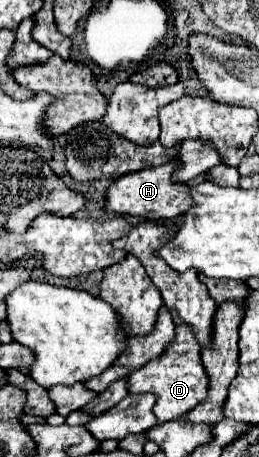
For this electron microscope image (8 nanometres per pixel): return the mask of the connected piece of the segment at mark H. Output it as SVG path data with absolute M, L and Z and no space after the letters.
M169 159L165 165L153 169L141 169L137 173L127 173L119 177L107 191L107 209L119 215L137 215L143 219L175 219L183 215L189 205L193 205L191 187L187 183L171 181L173 171L177 169L177 159Z

